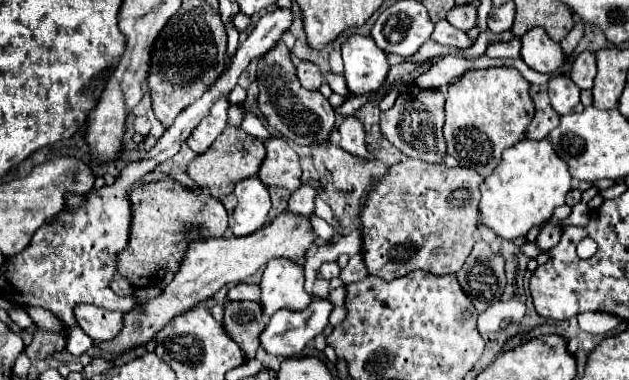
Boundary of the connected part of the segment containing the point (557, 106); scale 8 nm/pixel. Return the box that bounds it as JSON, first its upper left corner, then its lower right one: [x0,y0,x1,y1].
[549,75,581,115]

